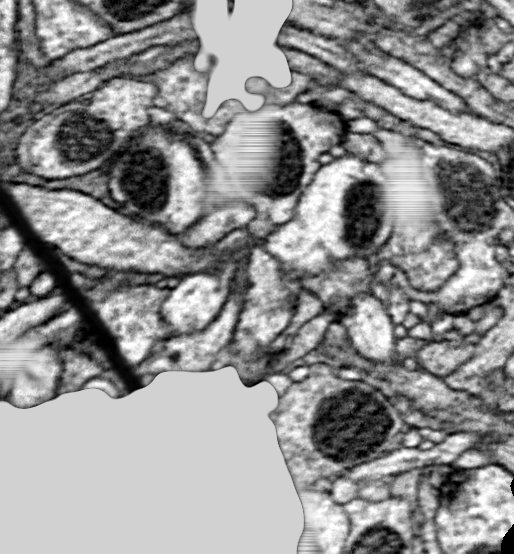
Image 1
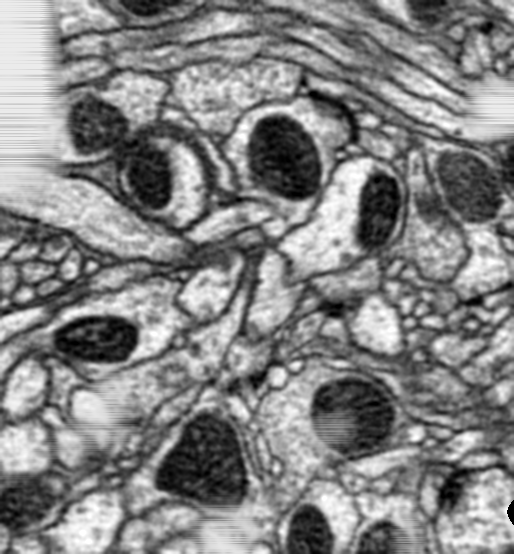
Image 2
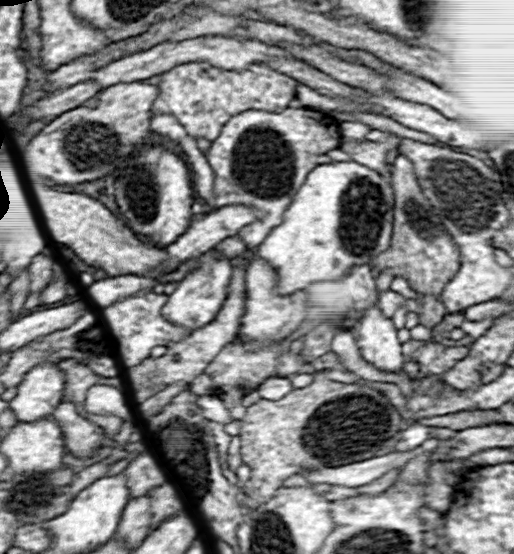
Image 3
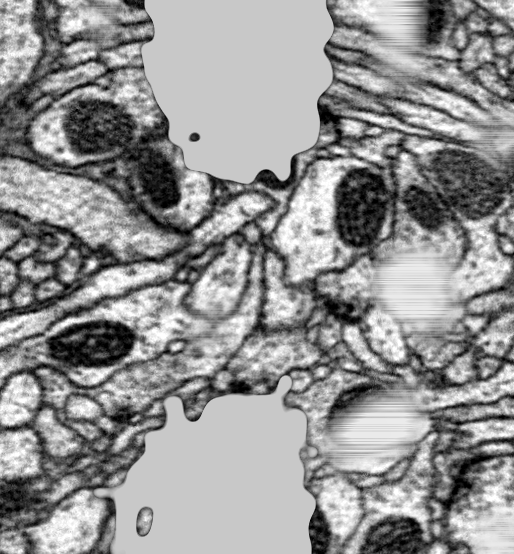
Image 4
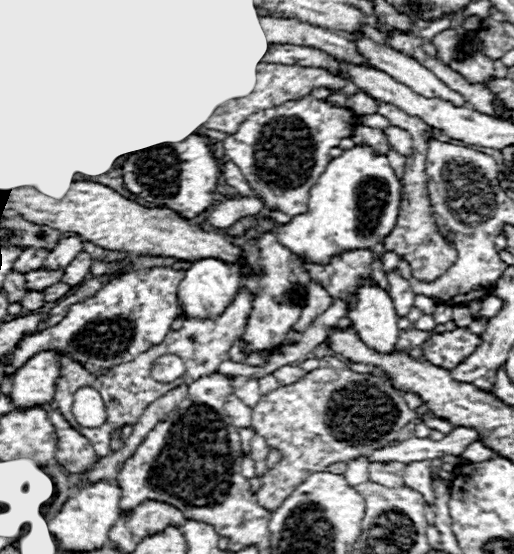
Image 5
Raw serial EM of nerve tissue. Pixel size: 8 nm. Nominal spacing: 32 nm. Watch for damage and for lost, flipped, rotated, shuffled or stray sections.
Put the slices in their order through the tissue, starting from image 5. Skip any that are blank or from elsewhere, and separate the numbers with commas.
5, 1, 2, 3, 4

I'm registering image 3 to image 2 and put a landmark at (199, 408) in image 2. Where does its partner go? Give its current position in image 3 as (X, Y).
(171, 410)

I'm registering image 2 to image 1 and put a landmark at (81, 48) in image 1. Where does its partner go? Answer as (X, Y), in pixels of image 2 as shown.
(96, 31)

